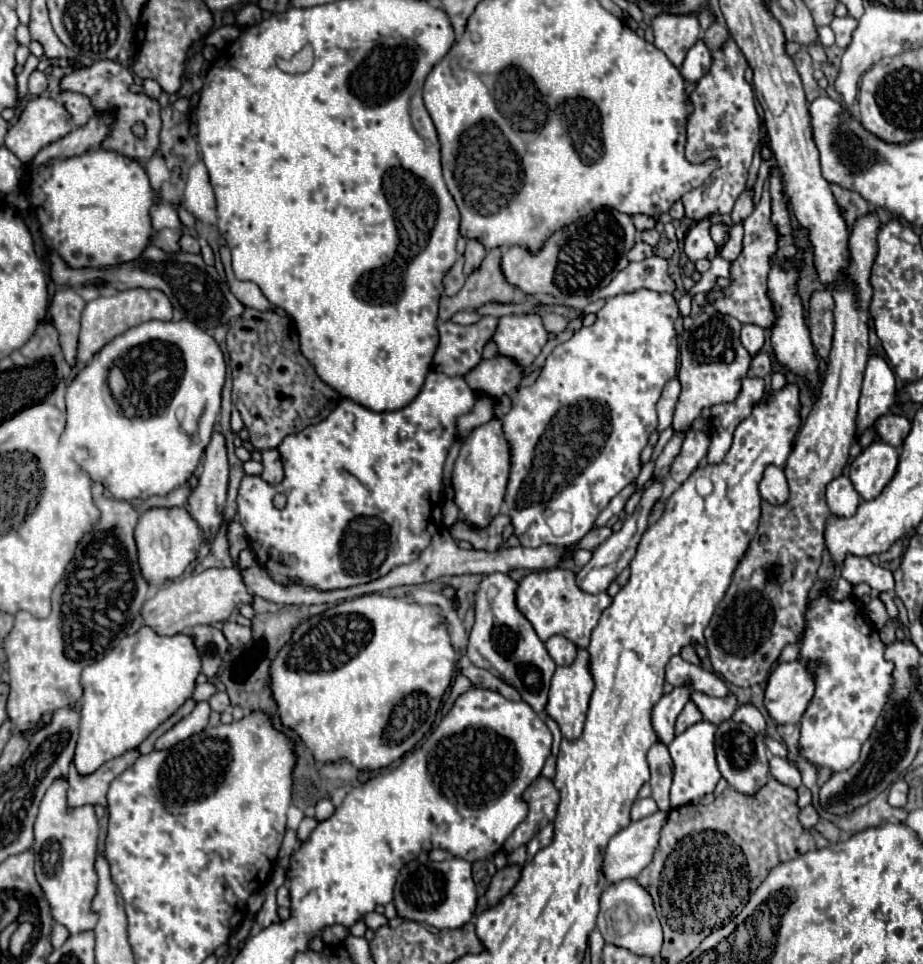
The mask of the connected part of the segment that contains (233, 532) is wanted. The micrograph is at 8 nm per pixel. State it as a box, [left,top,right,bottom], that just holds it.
[227,520,249,564]

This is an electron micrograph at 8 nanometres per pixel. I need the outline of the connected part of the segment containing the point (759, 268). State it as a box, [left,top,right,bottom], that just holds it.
[709,178,779,330]

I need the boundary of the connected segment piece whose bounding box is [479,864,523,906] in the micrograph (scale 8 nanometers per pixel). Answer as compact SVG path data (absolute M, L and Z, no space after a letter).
M507 864L505 868L497 870L497 874L493 876L491 886L489 886L489 896L485 896L485 900L479 900L479 904L487 906L487 902L489 902L489 906L495 906L517 884L517 880L521 878L521 870L523 870L521 864Z

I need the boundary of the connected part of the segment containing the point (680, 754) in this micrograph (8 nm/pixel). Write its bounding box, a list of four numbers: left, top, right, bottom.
[669,720,721,808]

